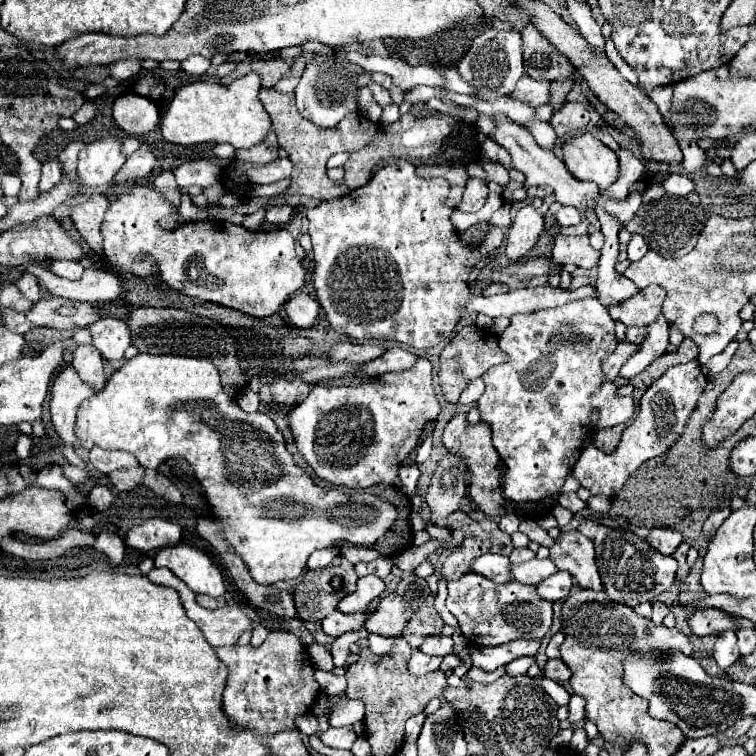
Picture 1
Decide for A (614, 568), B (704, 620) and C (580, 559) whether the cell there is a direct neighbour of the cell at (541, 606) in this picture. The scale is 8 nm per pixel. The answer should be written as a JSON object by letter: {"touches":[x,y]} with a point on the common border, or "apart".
{"A":"apart","B":"apart","C":"apart"}

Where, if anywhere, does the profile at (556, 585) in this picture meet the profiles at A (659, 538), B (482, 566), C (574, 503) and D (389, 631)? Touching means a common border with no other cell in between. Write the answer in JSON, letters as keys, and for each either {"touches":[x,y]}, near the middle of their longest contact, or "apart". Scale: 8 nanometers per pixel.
{"A":"apart","B":"apart","C":"apart","D":"apart"}

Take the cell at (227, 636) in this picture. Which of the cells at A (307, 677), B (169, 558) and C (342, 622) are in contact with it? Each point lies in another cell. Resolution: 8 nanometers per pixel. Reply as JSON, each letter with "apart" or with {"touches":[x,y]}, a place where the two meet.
{"A":{"touches":[226,645]},"B":{"touches":[177,577]},"C":"apart"}

